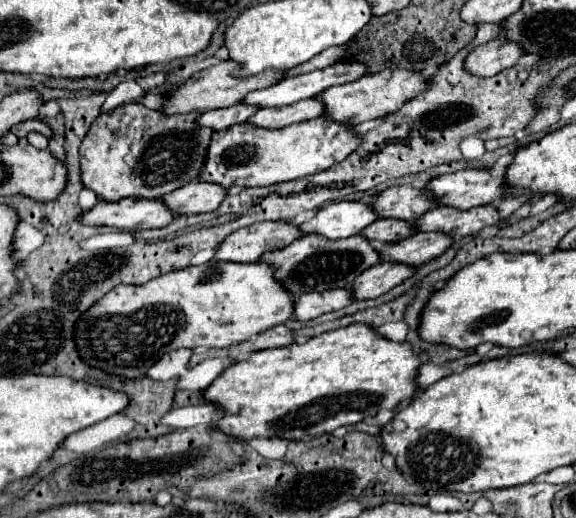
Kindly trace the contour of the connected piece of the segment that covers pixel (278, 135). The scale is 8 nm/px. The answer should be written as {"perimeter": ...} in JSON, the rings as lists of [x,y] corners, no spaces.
{"perimeter":[[[326,117],[294,123],[284,129],[256,129],[254,125],[242,123],[230,129],[216,131],[208,149],[208,159],[202,181],[218,183],[224,187],[246,185],[246,187],[268,187],[300,177],[310,177],[332,165],[344,161],[360,147],[362,139],[350,129],[350,125],[340,125],[338,121],[328,121]]]}

